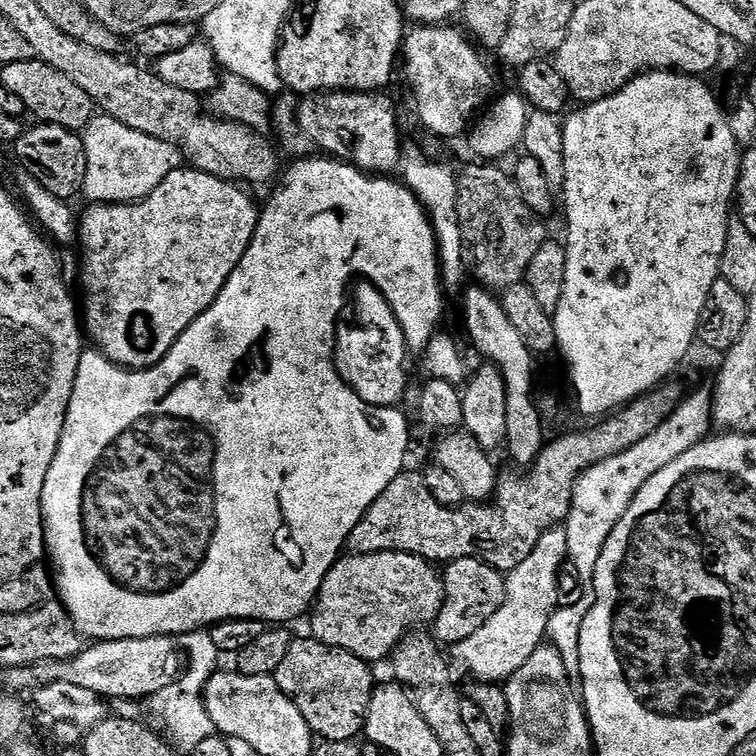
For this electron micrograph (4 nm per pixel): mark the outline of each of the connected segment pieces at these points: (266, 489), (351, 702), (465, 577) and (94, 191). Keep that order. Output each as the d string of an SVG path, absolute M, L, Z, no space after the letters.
M316 154L313 160L302 159L306 158L297 159L300 161L289 172L287 169L283 173L282 179L275 189L277 192L272 196L272 201L266 206L263 205L260 221L256 224L250 246L246 250L246 254L242 254L238 266L230 274L226 286L220 292L220 297L182 333L178 338L178 342L174 342L174 346L166 354L166 358L162 362L158 362L153 368L129 370L121 368L120 365L115 364L112 360L106 359L101 354L99 348L95 346L85 347L84 352L80 356L75 392L68 407L68 414L64 423L58 454L50 466L50 474L46 476L46 486L43 490L44 547L50 560L52 556L53 565L51 564L51 567L54 569L54 579L56 581L59 603L63 604L64 609L72 615L72 621L76 624L76 629L80 631L81 636L87 638L89 641L99 642L101 640L121 640L122 638L154 638L155 636L181 638L180 636L185 635L184 637L187 637L189 634L196 634L201 630L211 629L213 626L222 623L223 620L262 620L272 626L287 625L289 623L287 620L296 620L303 612L305 615L311 609L312 605L316 603L316 596L320 592L322 582L326 578L326 574L330 574L330 570L336 565L336 561L340 559L342 553L345 551L354 526L358 526L358 522L364 517L366 510L370 510L370 506L374 506L378 494L382 494L386 490L386 486L390 486L390 482L394 482L394 478L398 478L401 472L405 471L406 464L404 464L404 459L408 456L408 420L400 413L401 409L399 407L379 408L373 404L367 404L363 395L340 377L340 369L336 366L335 358L336 329L346 312L346 301L350 296L350 285L357 278L363 278L367 283L377 286L404 284L404 312L402 308L404 333L406 334L409 345L413 349L427 349L428 343L432 341L432 337L437 335L439 328L436 327L439 326L440 319L444 316L444 295L446 295L446 289L440 278L440 249L436 247L436 235L432 229L428 211L421 206L419 198L413 194L411 189L408 188L408 185L399 179L389 178L384 174L361 172L351 162L329 158L324 154Z
M311 638L293 639L290 650L286 650L286 658L282 666L278 666L275 680L278 686L302 710L310 730L321 741L325 740L356 740L364 731L366 714L370 710L370 698L374 681L372 681L372 672L369 661L358 658L341 648L326 646L321 640Z
M458 558L443 569L444 577L444 605L438 614L434 625L434 635L441 645L454 646L470 634L482 630L498 610L502 610L504 600L508 597L509 585L506 583L505 573L491 568L486 562L478 558Z
M101 115L99 120L83 133L90 159L90 177L86 185L89 201L134 204L137 200L145 200L175 168L181 167L180 151L173 144L150 140L146 134L132 132L130 126L117 124L114 118L106 115Z

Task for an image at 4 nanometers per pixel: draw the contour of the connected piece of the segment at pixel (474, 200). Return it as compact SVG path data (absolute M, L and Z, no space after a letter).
M472 162L468 172L472 176L459 177L460 182L460 209L458 218L462 226L462 238L470 264L476 267L475 280L482 288L491 292L503 292L512 285L520 284L527 277L531 259L538 254L548 233L544 226L545 221L534 214L522 199L515 179L500 168L499 165L488 162Z

